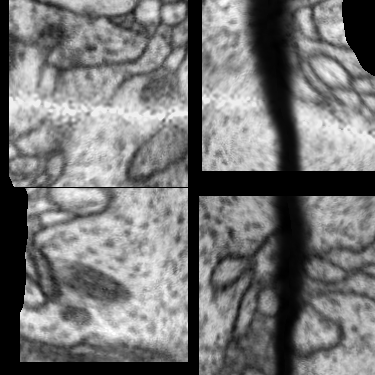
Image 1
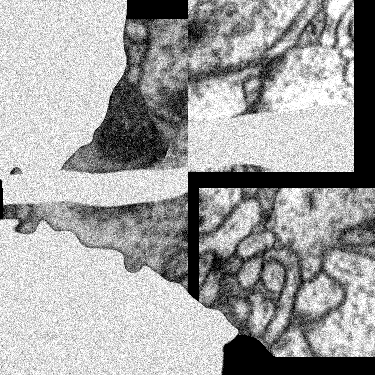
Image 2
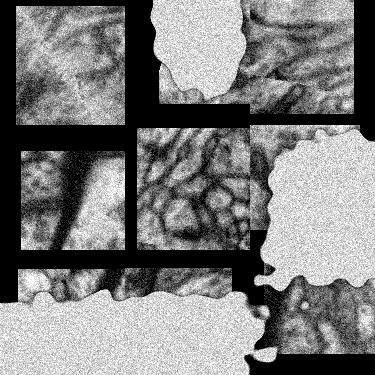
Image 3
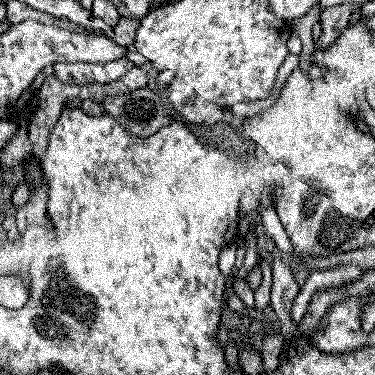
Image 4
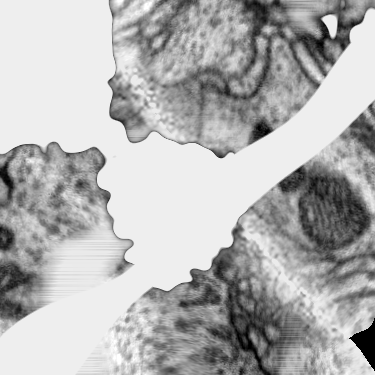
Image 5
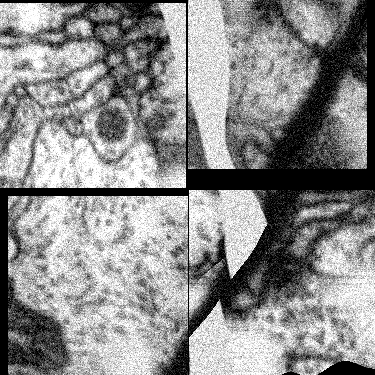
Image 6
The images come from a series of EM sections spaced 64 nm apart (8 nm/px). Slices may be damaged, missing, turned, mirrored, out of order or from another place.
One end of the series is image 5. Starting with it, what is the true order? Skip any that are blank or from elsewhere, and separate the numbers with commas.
5, 6, 4, 3, 1, 2

